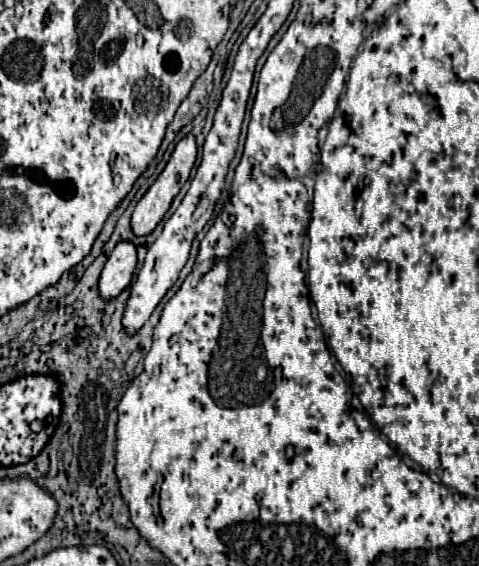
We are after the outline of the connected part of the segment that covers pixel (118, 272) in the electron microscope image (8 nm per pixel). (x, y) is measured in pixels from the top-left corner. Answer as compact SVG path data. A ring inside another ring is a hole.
M120 242L106 260L98 280L98 294L102 300L114 300L132 282L136 270L136 248L130 242Z

